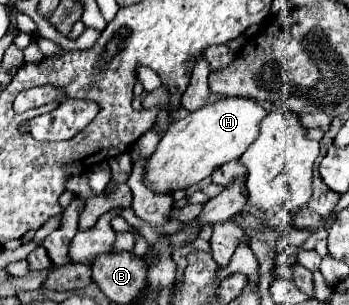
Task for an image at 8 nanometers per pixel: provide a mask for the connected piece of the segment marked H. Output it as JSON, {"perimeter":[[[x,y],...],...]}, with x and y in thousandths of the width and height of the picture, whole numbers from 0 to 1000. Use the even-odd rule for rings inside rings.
{"perimeter":[[[650,318],[542,370],[519,397],[490,397],[444,502],[427,508],[415,534],[415,607],[438,633],[501,633],[582,593],[622,548],[679,521],[691,495],[702,495],[731,462],[742,397],[759,384],[759,370],[765,364],[725,325]]]}

